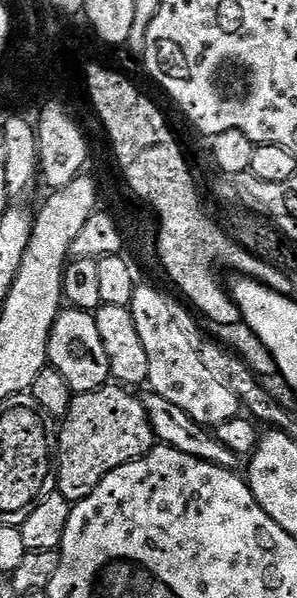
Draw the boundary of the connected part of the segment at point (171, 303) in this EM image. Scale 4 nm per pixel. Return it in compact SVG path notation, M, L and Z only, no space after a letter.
M138 283L134 286L128 308L132 319L136 319L136 331L144 342L144 352L148 354L149 388L156 395L168 399L168 403L176 403L176 407L196 423L207 427L223 425L228 423L228 419L239 416L238 397L215 381L190 345L180 321L191 314L191 310L177 299L161 293L154 285Z

